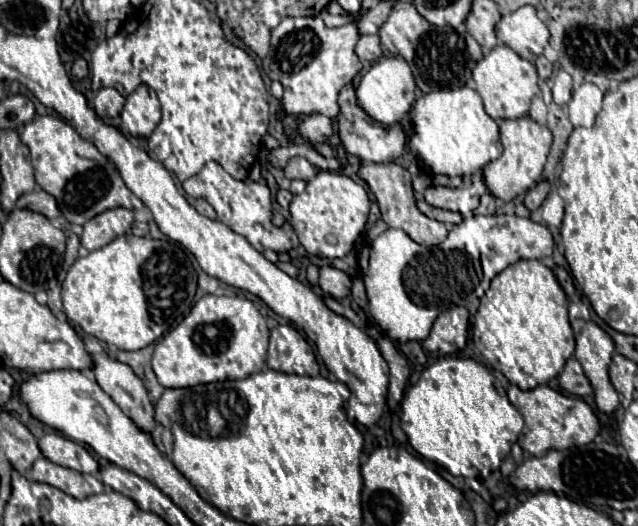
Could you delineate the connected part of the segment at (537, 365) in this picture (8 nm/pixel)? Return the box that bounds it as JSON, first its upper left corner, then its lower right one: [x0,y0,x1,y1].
[473,260,575,390]

